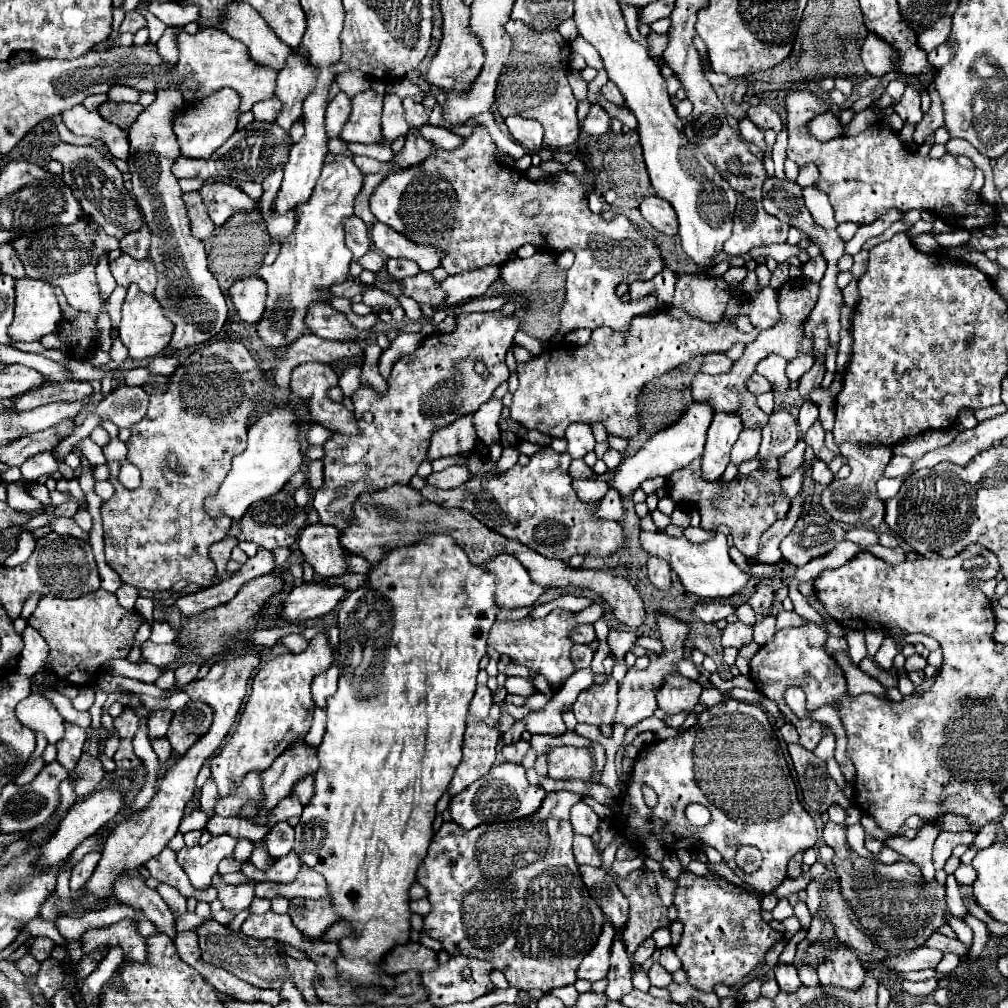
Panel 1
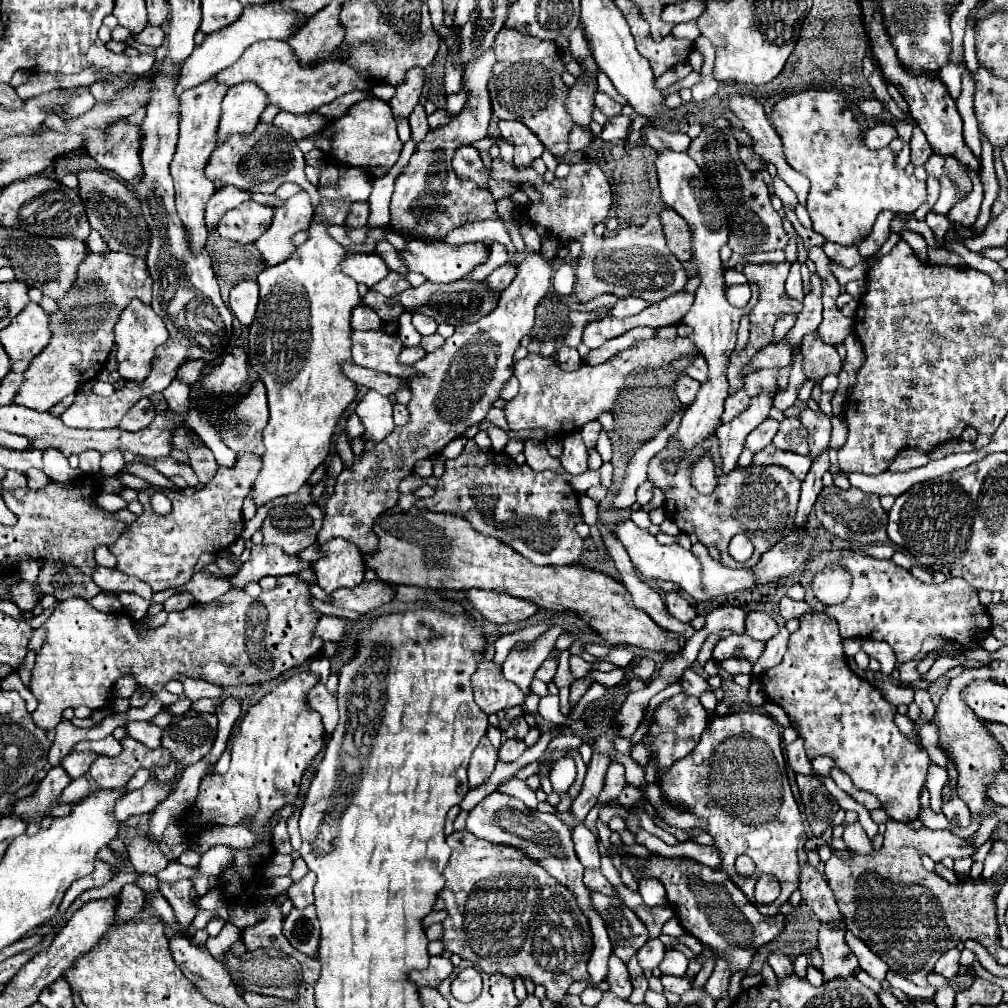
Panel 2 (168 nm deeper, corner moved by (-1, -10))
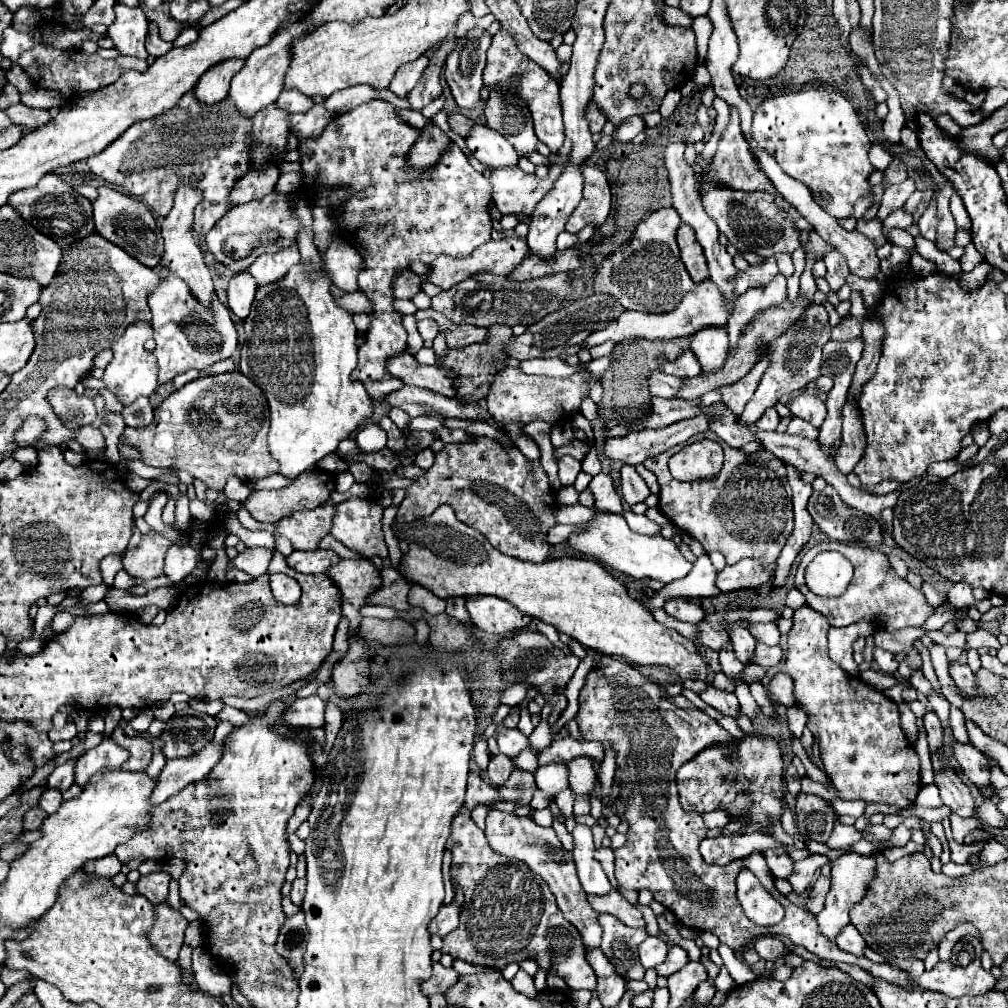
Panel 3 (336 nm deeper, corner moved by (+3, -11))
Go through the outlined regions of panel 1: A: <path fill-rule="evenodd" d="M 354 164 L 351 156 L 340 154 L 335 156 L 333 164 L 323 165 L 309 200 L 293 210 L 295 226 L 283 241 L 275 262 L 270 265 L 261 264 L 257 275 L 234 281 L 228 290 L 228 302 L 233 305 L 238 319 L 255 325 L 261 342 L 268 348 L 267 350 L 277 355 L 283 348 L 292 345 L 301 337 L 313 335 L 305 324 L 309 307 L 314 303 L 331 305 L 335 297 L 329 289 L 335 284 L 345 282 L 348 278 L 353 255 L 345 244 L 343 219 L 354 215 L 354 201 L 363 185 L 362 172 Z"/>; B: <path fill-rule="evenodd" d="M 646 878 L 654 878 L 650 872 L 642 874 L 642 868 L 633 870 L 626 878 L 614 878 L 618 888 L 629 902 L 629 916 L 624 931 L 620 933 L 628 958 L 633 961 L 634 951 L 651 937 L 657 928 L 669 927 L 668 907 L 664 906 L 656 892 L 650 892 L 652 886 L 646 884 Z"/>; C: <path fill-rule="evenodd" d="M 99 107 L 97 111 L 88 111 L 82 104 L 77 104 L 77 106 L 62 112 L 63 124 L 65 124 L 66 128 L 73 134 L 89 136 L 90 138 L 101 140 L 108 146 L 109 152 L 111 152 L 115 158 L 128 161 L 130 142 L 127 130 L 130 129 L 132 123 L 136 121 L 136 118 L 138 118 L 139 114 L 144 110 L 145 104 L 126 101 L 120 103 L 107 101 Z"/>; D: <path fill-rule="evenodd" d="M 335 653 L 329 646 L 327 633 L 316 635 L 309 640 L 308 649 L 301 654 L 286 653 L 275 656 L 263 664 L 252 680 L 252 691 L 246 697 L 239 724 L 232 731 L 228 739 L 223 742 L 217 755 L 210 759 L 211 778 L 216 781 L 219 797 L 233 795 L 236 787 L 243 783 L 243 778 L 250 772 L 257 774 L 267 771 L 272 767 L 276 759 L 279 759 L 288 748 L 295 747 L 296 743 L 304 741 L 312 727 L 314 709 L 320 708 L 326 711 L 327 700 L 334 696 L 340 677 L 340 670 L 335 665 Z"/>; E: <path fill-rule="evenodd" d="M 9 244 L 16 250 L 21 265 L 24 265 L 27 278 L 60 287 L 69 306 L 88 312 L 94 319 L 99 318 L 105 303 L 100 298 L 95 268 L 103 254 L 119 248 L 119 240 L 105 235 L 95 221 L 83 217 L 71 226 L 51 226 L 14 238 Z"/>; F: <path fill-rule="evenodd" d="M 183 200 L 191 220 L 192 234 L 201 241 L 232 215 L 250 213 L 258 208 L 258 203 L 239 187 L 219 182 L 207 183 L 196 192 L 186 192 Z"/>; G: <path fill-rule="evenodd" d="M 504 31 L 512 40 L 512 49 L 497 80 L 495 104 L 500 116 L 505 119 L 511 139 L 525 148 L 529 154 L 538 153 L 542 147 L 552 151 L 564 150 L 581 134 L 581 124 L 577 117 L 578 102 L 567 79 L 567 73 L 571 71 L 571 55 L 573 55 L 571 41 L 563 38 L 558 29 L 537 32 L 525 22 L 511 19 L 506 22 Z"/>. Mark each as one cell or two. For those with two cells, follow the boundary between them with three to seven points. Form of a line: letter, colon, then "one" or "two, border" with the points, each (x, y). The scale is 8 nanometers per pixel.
A: two, border (256, 275), (266, 285), (266, 296), (264, 309), (255, 325)
B: one
C: two, border (96, 111), (111, 121), (126, 131)
D: two, border (334, 664), (318, 673), (311, 681), (310, 691), (313, 702), (317, 707)
E: one
F: two, border (199, 190), (207, 213), (215, 226)
G: two, border (504, 118), (508, 115), (517, 114), (535, 119), (542, 128), (543, 146)

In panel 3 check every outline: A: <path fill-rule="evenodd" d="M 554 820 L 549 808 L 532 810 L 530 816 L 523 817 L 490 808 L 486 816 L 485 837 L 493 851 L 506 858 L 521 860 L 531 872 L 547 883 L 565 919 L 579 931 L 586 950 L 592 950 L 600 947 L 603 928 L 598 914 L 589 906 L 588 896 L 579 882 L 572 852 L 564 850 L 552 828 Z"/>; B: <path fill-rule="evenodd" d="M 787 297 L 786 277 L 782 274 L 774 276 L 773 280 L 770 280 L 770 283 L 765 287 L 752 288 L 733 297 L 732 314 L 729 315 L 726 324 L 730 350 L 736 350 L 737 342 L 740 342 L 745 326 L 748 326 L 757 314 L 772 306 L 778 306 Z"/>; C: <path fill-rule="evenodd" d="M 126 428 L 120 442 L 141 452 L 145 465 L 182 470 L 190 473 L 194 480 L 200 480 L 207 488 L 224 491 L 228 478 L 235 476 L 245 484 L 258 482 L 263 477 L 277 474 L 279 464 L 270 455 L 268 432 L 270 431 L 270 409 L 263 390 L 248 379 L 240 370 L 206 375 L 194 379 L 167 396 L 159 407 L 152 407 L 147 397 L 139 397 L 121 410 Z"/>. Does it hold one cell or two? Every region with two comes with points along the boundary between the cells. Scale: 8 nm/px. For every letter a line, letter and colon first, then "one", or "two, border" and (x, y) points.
A: two, border (530, 815), (530, 818), (536, 824), (551, 828)
B: one
C: two, border (154, 408), (153, 419), (150, 423), (137, 427), (126, 427)

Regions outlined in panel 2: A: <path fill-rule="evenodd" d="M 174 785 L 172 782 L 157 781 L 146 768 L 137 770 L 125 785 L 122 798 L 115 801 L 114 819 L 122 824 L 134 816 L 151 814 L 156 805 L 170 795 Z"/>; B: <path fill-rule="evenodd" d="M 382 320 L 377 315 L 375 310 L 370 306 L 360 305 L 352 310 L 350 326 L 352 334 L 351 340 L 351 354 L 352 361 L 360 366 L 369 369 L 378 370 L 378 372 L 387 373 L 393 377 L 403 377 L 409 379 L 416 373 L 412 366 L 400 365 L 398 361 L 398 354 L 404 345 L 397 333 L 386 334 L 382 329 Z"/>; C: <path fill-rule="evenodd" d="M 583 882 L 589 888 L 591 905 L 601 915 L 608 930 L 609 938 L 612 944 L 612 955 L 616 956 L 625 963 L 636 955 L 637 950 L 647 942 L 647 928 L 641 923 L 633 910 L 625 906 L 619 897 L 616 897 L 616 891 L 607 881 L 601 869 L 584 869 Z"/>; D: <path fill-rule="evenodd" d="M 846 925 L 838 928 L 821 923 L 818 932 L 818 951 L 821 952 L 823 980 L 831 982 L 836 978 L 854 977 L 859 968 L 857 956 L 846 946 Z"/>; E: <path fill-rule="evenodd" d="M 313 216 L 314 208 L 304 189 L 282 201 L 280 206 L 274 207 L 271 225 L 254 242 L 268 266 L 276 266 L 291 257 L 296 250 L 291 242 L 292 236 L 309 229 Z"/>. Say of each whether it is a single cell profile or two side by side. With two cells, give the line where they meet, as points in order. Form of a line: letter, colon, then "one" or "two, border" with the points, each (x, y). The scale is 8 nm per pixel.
A: two, border (152, 778), (141, 787), (125, 792)
B: two, border (381, 329), (366, 330), (352, 331)
C: two, border (590, 891), (600, 890), (609, 896), (615, 897)
D: one
E: one

